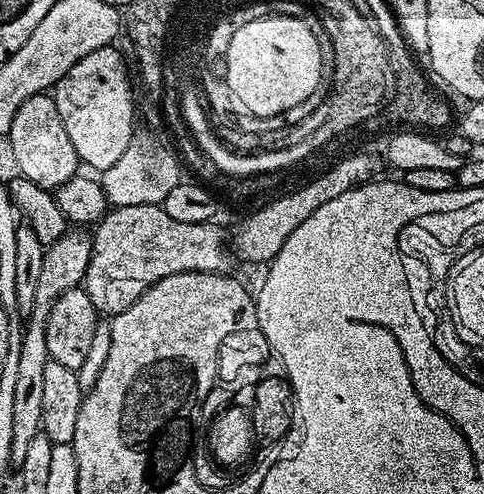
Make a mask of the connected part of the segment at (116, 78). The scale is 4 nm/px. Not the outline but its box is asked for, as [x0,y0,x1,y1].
[52,44,136,172]

